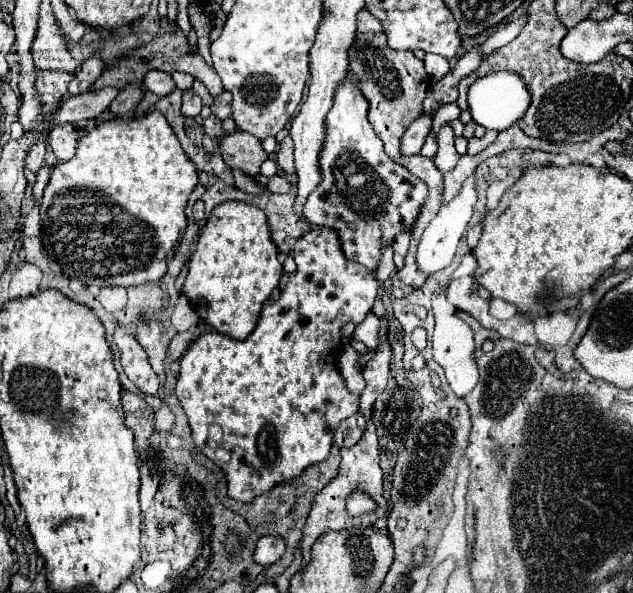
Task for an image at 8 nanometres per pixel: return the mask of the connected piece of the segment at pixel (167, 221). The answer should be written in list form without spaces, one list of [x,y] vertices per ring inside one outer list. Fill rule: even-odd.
[[[154,110],[150,114],[144,114],[140,118],[110,118],[102,122],[100,126],[88,130],[80,140],[76,148],[76,156],[68,162],[58,162],[54,170],[50,172],[50,182],[44,188],[44,196],[40,200],[40,218],[42,218],[42,246],[48,252],[48,256],[62,268],[62,272],[68,278],[76,278],[86,286],[142,286],[148,282],[156,282],[166,274],[166,262],[172,256],[174,246],[178,244],[184,228],[186,228],[186,216],[184,208],[188,204],[188,198],[192,190],[196,188],[198,174],[196,166],[192,166],[192,160],[184,154],[176,134],[172,134],[172,128],[168,126],[162,112]]]

